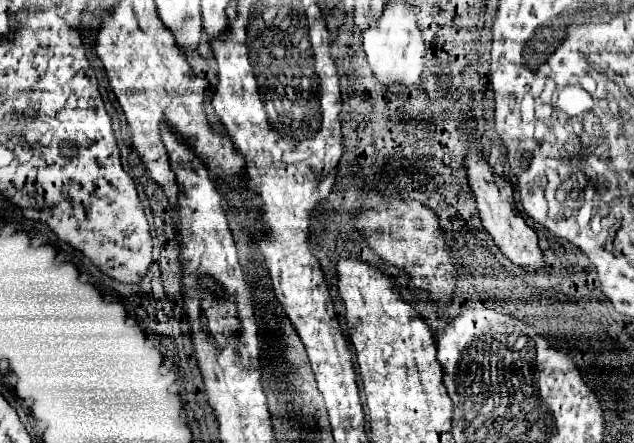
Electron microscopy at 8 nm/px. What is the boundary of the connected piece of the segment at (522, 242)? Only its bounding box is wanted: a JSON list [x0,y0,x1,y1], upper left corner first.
[466,146,546,274]

